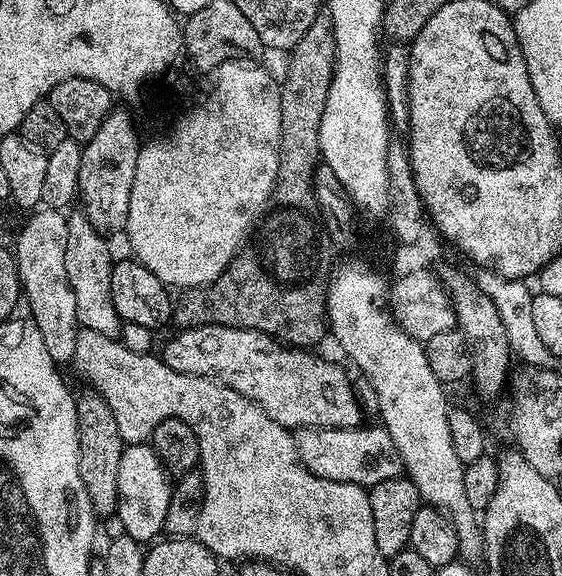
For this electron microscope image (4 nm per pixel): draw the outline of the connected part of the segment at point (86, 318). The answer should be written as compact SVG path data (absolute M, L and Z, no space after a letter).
M77 210L67 219L67 282L71 282L71 294L75 294L77 323L81 328L90 328L104 336L120 337L122 319L111 302L111 270L115 256L109 253L110 241L91 226L85 213Z

